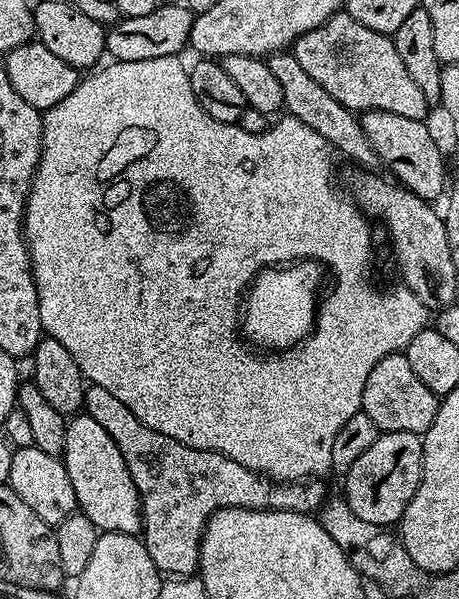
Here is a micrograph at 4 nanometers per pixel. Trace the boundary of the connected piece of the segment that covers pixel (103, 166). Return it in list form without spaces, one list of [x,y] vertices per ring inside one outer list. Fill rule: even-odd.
[[[170,55],[153,57],[149,61],[108,62],[108,67],[100,66],[91,73],[96,75],[88,79],[87,76],[80,78],[79,84],[73,93],[69,93],[69,97],[65,97],[65,101],[57,101],[57,105],[42,112],[43,148],[23,214],[23,238],[27,241],[31,272],[37,285],[43,335],[65,345],[73,361],[77,361],[77,369],[81,369],[84,380],[92,387],[113,393],[113,397],[117,397],[117,401],[121,401],[121,405],[125,405],[133,417],[149,425],[149,429],[157,429],[157,433],[165,433],[165,437],[173,437],[173,441],[181,441],[181,445],[221,453],[257,474],[266,475],[268,479],[280,483],[298,483],[312,477],[323,477],[323,474],[331,471],[333,441],[337,441],[339,427],[345,425],[345,421],[353,417],[355,412],[363,409],[365,381],[369,381],[373,365],[387,355],[402,352],[409,341],[417,337],[417,333],[428,330],[429,309],[405,286],[391,287],[384,295],[371,288],[367,270],[373,264],[372,224],[350,198],[342,199],[335,192],[330,163],[333,148],[325,137],[309,129],[305,121],[290,117],[283,117],[279,124],[276,122],[263,133],[247,133],[238,123],[213,121],[213,117],[201,109],[197,97],[193,97],[191,72],[188,64],[183,64],[181,60],[179,55]],[[291,255],[319,255],[319,259],[327,259],[327,263],[331,263],[331,267],[335,267],[335,272],[339,274],[340,293],[332,297],[329,309],[323,310],[323,319],[319,319],[319,337],[311,339],[300,355],[289,360],[291,380],[286,383],[279,379],[271,383],[277,371],[276,363],[272,359],[251,359],[251,355],[246,355],[244,351],[235,355],[235,359],[239,359],[239,375],[235,375],[235,379],[227,379],[227,383],[195,383],[191,375],[183,375],[183,370],[173,365],[173,360],[178,355],[187,355],[187,343],[191,343],[191,339],[187,339],[187,335],[183,335],[183,327],[175,323],[175,319],[179,319],[179,315],[187,315],[187,311],[175,311],[175,307],[231,307],[231,311],[227,311],[227,323],[235,323],[235,291],[239,291],[239,287],[251,279],[251,271],[263,263],[275,263],[275,259],[291,259]],[[159,307],[171,307],[171,311],[163,311],[163,327],[159,327]]]

